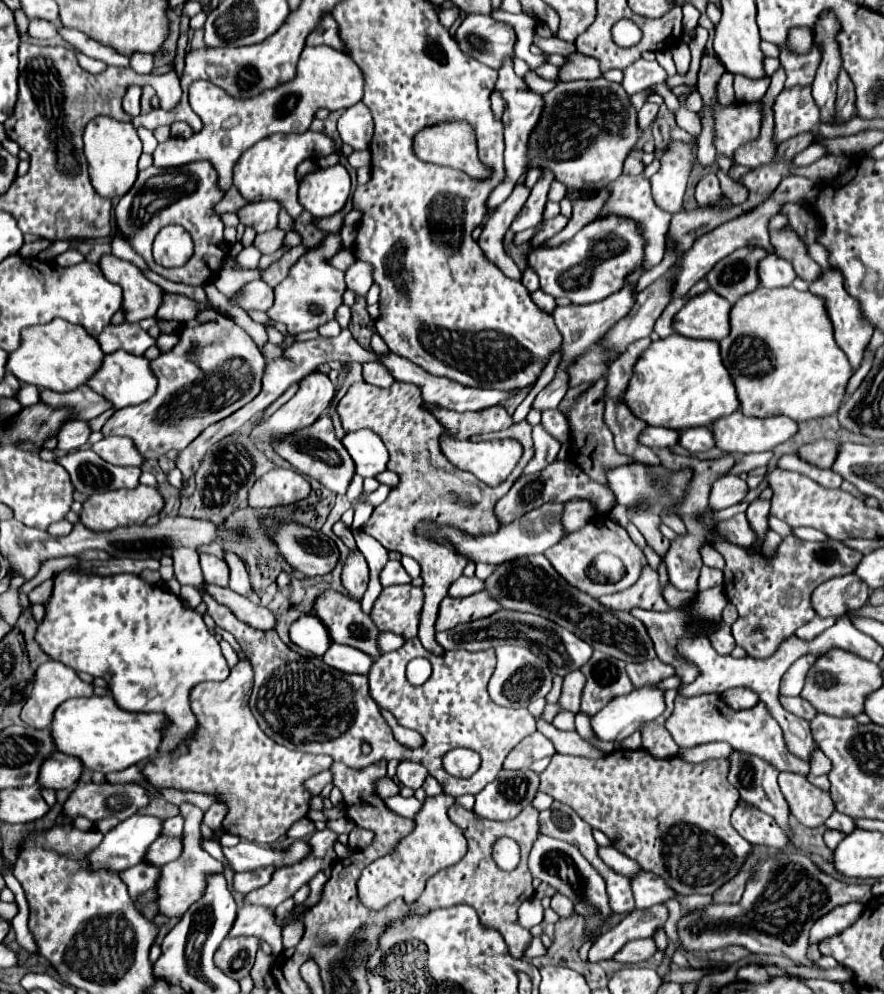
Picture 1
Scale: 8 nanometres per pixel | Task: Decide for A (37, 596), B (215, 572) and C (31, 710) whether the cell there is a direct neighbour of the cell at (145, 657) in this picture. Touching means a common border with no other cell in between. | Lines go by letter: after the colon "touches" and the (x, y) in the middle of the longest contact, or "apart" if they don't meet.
A: touches (51, 592)
B: apart
C: touches (64, 664)

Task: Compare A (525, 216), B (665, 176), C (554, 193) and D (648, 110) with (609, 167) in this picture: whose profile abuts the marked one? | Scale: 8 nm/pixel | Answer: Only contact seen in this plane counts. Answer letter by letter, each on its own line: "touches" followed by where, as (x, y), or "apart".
A: touches (550, 171)
B: apart
C: touches (562, 183)
D: touches (637, 124)

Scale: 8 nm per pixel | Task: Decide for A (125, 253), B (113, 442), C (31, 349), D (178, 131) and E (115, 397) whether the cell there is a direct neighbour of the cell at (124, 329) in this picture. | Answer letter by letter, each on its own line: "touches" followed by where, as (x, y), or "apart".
A: apart
B: apart
C: touches (100, 346)
D: apart
E: touches (124, 351)

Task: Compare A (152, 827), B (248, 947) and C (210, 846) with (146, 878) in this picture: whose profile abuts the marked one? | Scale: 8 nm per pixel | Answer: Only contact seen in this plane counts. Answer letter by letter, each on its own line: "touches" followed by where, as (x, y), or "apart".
A: touches (130, 866)
B: apart
C: apart

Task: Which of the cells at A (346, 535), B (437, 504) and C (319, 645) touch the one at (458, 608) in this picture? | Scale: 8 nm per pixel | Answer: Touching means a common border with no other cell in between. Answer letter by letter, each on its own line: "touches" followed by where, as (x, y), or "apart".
A: apart
B: touches (438, 614)
C: apart

